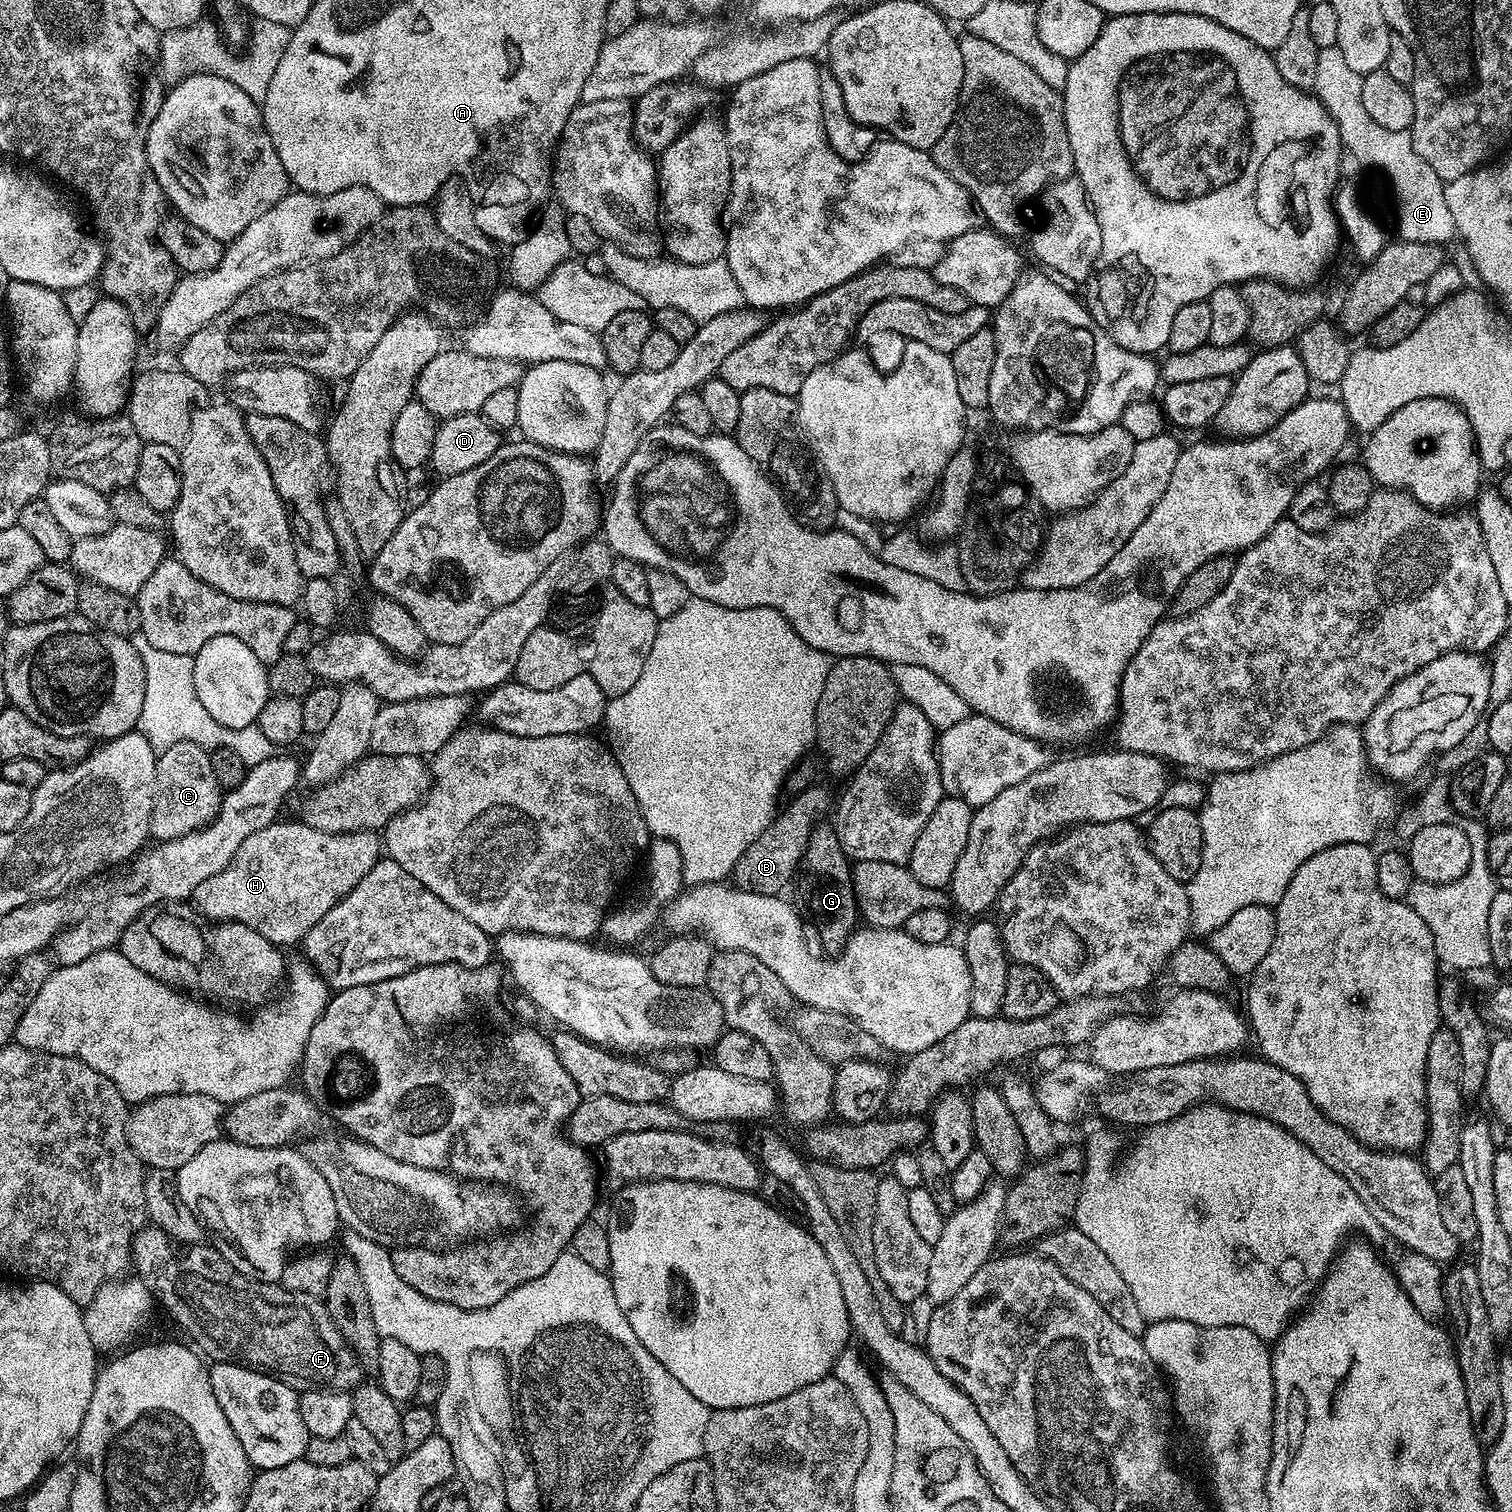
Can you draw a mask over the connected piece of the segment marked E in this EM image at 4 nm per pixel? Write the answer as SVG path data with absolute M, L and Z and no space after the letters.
M1339 45L1320 49L1317 65L1317 77L1313 93L1323 103L1325 109L1334 118L1339 126L1341 145L1362 164L1374 166L1382 170L1392 188L1394 200L1396 202L1396 222L1398 224L1399 237L1410 242L1422 242L1423 244L1447 245L1447 241L1455 239L1455 228L1451 217L1450 208L1446 205L1445 183L1438 178L1438 174L1421 157L1414 148L1411 131L1388 130L1371 118L1366 111L1366 106L1362 101L1362 82L1364 81L1363 73L1351 69L1343 57Z

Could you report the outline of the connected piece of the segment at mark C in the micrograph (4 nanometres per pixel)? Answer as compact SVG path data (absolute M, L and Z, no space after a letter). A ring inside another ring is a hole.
M174 742L156 761L156 801L151 835L157 841L177 840L212 823L220 809L222 789L210 770L209 749L194 742Z

